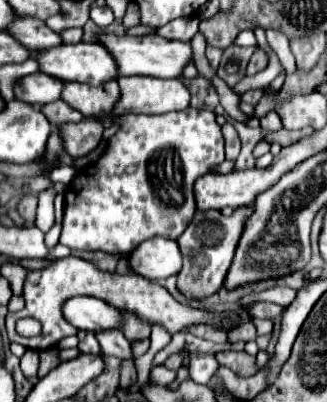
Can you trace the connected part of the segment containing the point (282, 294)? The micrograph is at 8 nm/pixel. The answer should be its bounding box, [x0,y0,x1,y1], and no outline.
[239,287,297,307]

